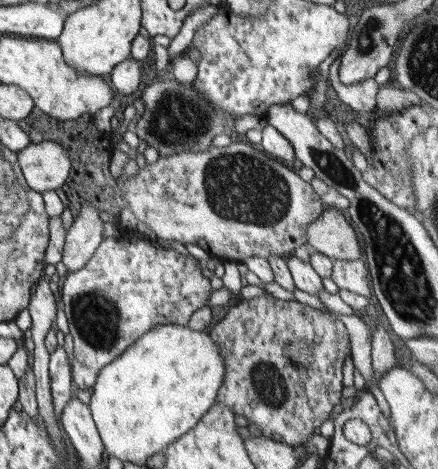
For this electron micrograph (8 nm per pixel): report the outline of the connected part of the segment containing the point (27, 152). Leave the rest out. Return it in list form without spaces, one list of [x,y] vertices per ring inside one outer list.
[[[56,142],[30,144],[16,154],[26,182],[40,194],[60,188],[72,168],[68,152]]]

